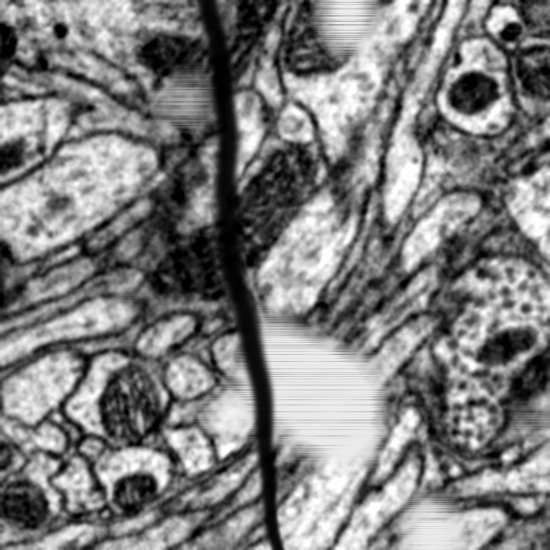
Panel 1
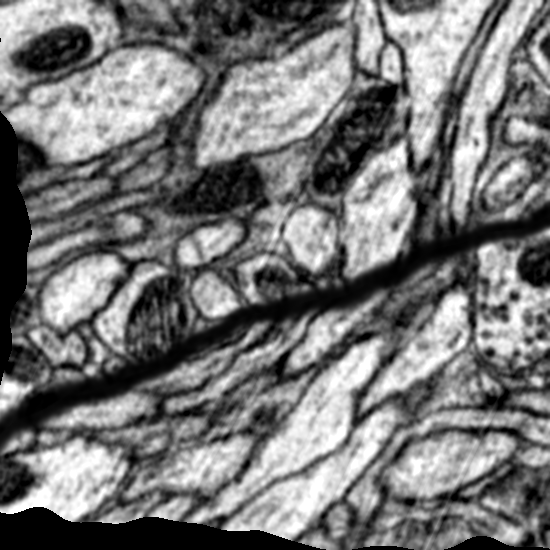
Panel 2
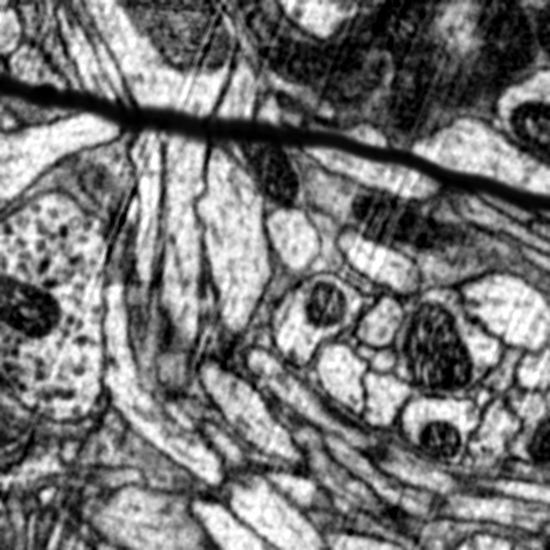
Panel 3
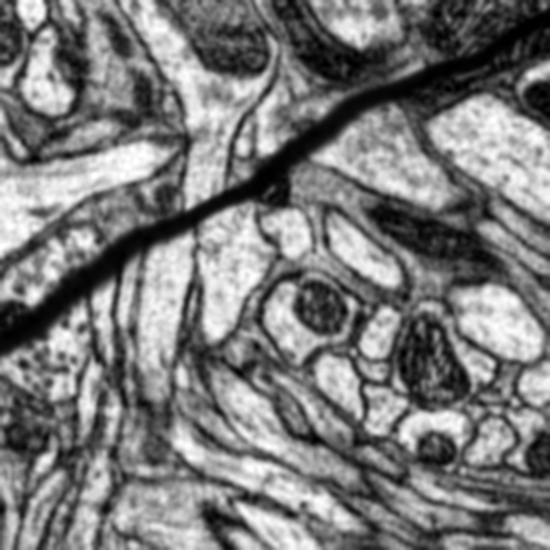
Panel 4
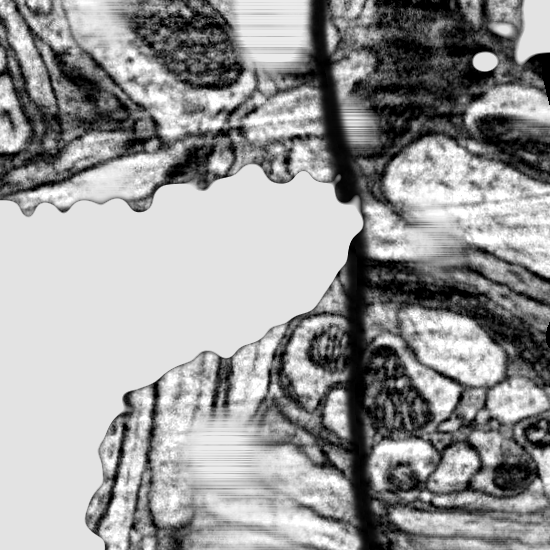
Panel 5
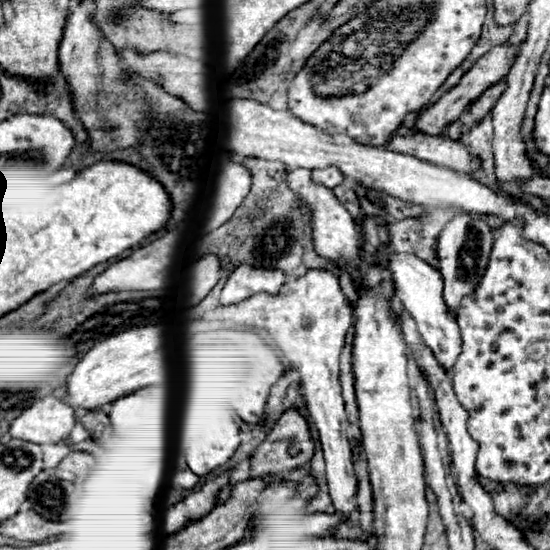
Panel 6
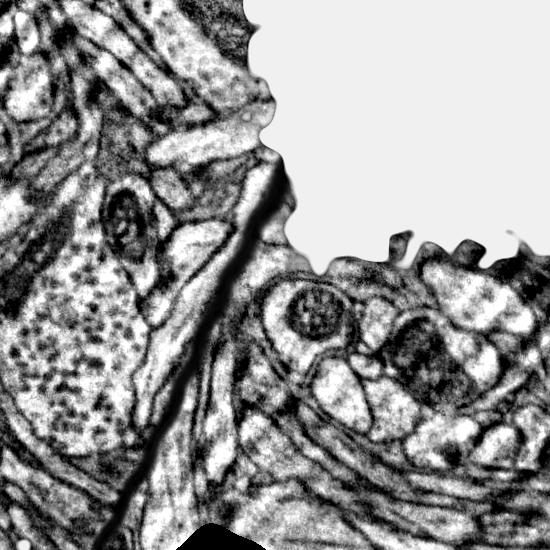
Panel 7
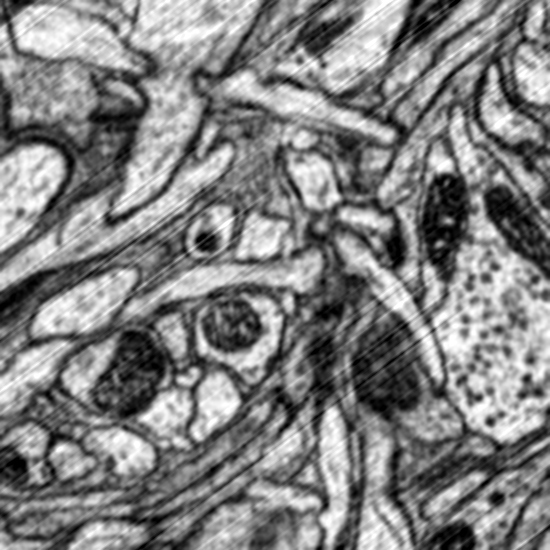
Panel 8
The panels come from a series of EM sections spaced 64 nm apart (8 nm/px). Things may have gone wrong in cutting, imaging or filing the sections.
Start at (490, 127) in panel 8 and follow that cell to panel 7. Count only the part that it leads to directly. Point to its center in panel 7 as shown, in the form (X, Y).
(64, 127)

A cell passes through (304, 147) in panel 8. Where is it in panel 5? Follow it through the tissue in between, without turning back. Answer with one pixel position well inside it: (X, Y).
(219, 164)

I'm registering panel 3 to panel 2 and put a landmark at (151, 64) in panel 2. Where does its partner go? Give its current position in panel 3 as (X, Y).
(453, 134)

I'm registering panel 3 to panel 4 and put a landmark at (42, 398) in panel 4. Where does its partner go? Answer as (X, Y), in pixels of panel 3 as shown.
(51, 423)

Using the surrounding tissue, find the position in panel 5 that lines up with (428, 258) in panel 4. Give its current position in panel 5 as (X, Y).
(387, 297)

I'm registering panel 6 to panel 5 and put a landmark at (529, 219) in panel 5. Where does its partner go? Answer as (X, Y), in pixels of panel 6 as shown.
(22, 244)

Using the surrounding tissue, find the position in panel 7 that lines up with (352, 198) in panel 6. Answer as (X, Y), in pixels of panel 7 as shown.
(238, 170)

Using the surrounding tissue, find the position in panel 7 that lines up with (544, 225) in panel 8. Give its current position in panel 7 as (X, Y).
(23, 241)

